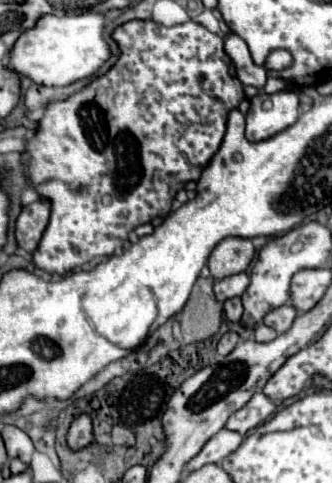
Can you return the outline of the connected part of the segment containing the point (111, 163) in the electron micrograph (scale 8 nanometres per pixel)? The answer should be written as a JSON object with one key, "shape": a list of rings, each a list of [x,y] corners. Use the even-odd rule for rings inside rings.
{"shape":[[[153,20],[147,22],[127,22],[123,26],[119,26],[113,32],[113,38],[117,40],[119,48],[121,48],[121,58],[117,60],[117,64],[101,78],[93,80],[89,86],[85,86],[83,90],[75,92],[69,100],[65,102],[51,102],[43,120],[39,122],[39,130],[37,136],[27,140],[25,150],[31,154],[31,166],[29,166],[29,178],[31,184],[39,190],[41,198],[51,200],[51,220],[47,230],[43,232],[37,250],[33,252],[33,264],[49,274],[59,274],[65,276],[67,272],[81,268],[83,264],[91,262],[97,256],[111,256],[115,254],[115,250],[119,250],[123,246],[123,242],[127,240],[129,232],[133,232],[137,226],[151,222],[157,216],[167,216],[171,212],[169,206],[169,190],[171,190],[171,202],[175,200],[175,194],[189,182],[189,180],[199,180],[203,168],[209,164],[209,160],[213,158],[213,154],[219,150],[219,144],[223,140],[225,134],[225,124],[227,124],[227,114],[231,108],[237,108],[239,102],[243,100],[243,84],[233,78],[229,74],[229,66],[231,60],[227,58],[225,50],[223,50],[223,38],[209,32],[205,26],[189,20],[185,24],[177,24],[177,26],[163,26],[157,24]],[[103,196],[109,196],[113,202],[113,218],[107,220],[107,216],[103,218],[101,206],[103,206]]]}

